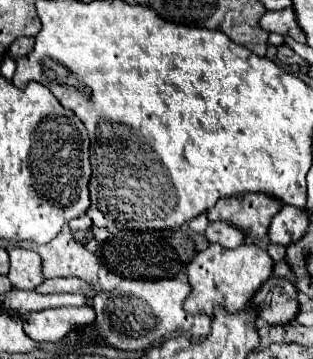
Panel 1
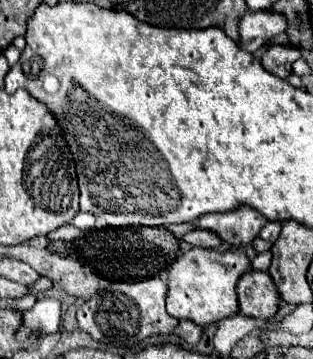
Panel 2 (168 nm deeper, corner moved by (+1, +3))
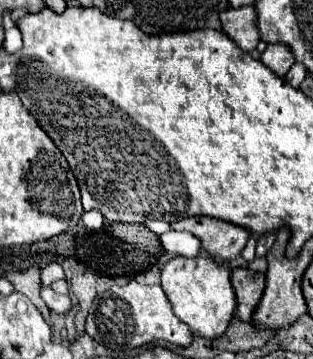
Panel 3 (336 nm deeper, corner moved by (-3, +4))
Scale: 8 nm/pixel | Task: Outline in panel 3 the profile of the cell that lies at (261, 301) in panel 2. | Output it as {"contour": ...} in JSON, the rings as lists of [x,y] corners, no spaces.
{"contour":[[[234,268],[232,270],[232,286],[236,292],[236,318],[250,322],[252,314],[262,300],[266,276],[260,272],[252,272],[248,268]]]}

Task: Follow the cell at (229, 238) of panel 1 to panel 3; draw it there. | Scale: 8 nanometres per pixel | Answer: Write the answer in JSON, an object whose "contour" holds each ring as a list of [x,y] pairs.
{"contour":[[[170,230],[170,232],[160,236],[160,244],[166,252],[182,254],[182,256],[198,256],[198,252],[202,252],[200,240],[190,232]]]}

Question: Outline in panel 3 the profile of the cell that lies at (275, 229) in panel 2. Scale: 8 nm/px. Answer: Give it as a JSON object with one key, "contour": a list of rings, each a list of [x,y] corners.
{"contour":[[[270,232],[270,234],[262,234],[258,238],[258,246],[256,246],[256,254],[258,256],[266,256],[266,252],[272,248],[272,244],[276,242],[276,234]]]}

